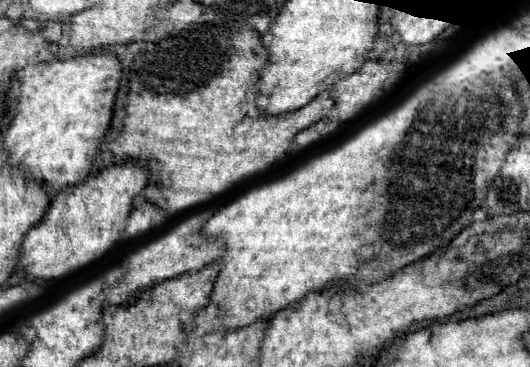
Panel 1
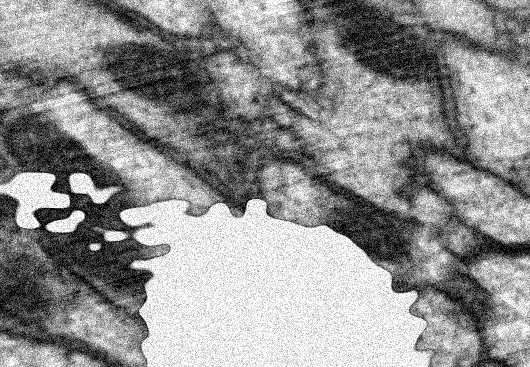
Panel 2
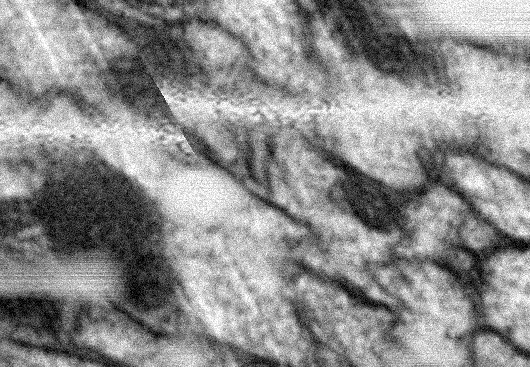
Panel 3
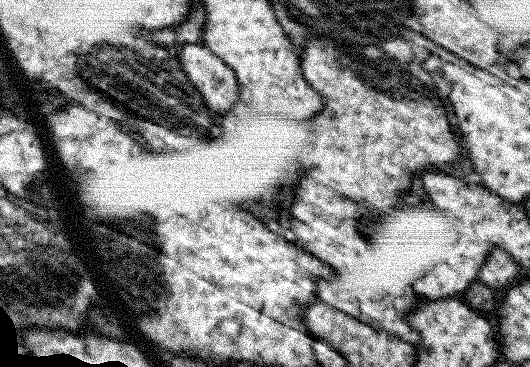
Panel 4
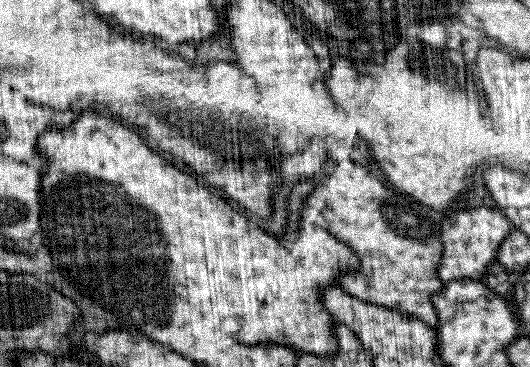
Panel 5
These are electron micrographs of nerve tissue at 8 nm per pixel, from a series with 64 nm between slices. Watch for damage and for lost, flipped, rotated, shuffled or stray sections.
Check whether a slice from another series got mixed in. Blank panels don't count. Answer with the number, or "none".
none

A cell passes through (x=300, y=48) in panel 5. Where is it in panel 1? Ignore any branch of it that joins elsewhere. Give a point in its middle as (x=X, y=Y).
(x=328, y=34)

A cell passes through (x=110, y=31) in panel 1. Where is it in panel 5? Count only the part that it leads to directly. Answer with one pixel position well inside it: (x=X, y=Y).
(x=505, y=20)

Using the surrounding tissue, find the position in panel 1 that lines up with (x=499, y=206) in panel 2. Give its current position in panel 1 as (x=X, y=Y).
(x=68, y=236)

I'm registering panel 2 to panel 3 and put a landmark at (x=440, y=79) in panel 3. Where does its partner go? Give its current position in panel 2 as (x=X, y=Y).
(x=453, y=84)

